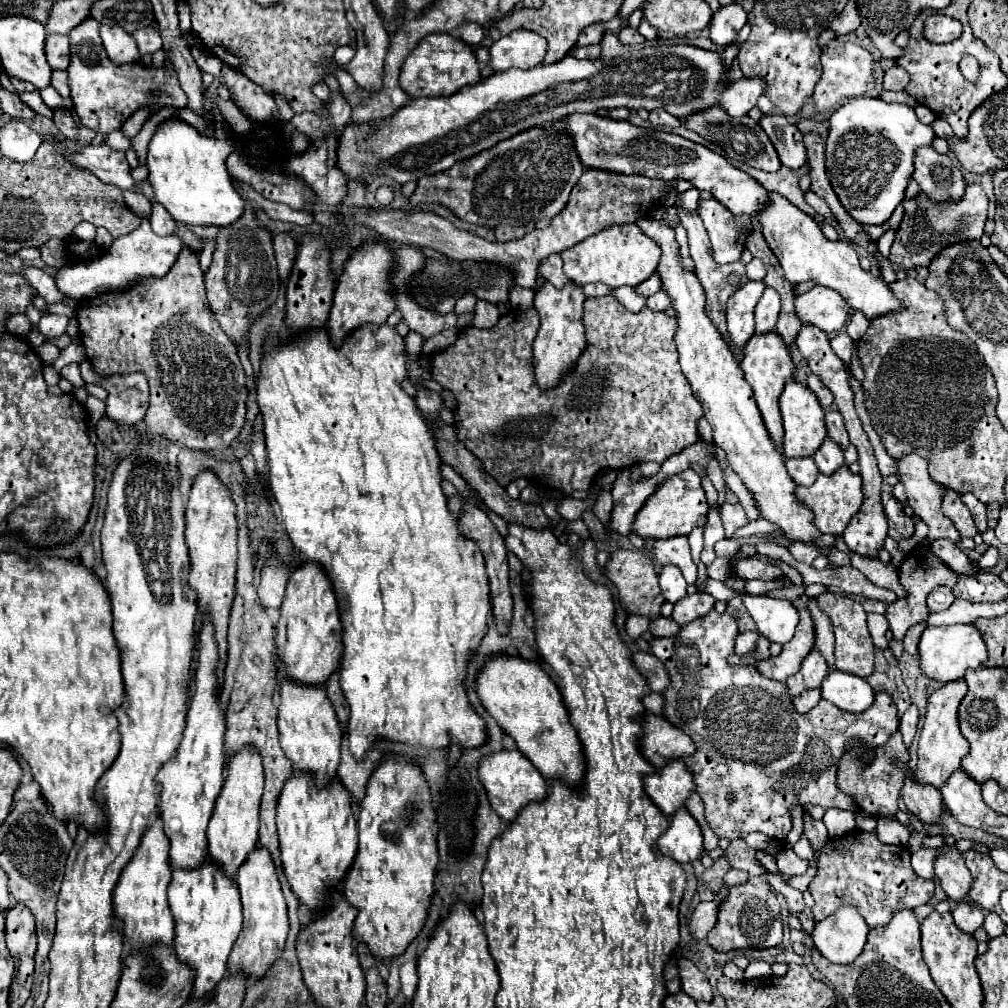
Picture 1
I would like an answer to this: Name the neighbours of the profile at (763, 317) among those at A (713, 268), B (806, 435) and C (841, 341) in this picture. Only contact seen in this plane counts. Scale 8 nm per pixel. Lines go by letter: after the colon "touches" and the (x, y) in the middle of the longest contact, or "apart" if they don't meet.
A: apart
B: apart
C: apart

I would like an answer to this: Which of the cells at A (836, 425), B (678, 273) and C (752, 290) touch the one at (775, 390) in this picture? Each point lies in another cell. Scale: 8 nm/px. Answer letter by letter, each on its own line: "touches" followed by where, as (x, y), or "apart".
A: apart
B: touches (758, 406)
C: touches (748, 340)

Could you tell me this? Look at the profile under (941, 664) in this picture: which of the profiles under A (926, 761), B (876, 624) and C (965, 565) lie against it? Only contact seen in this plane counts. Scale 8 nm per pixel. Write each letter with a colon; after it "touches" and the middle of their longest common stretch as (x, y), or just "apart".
A: touches (953, 680)
B: apart
C: apart

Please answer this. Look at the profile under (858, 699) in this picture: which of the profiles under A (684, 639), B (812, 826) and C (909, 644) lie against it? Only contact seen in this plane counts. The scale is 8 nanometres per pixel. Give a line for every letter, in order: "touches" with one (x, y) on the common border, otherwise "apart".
A: touches (849, 711)
B: apart
C: apart

